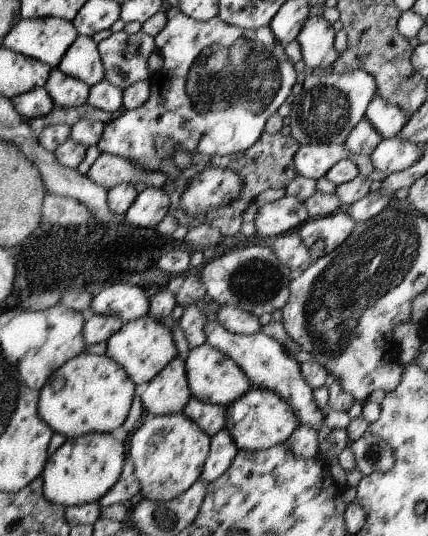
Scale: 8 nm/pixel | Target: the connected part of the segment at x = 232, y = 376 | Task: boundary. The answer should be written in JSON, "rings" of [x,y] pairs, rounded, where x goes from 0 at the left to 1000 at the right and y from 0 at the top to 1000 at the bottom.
{"rings":[[[484,640],[444,651],[432,687],[449,739],[474,750],[530,759],[549,746],[558,746],[568,735],[582,731],[582,726],[591,724],[582,705],[572,701],[568,690],[540,668]]]}

